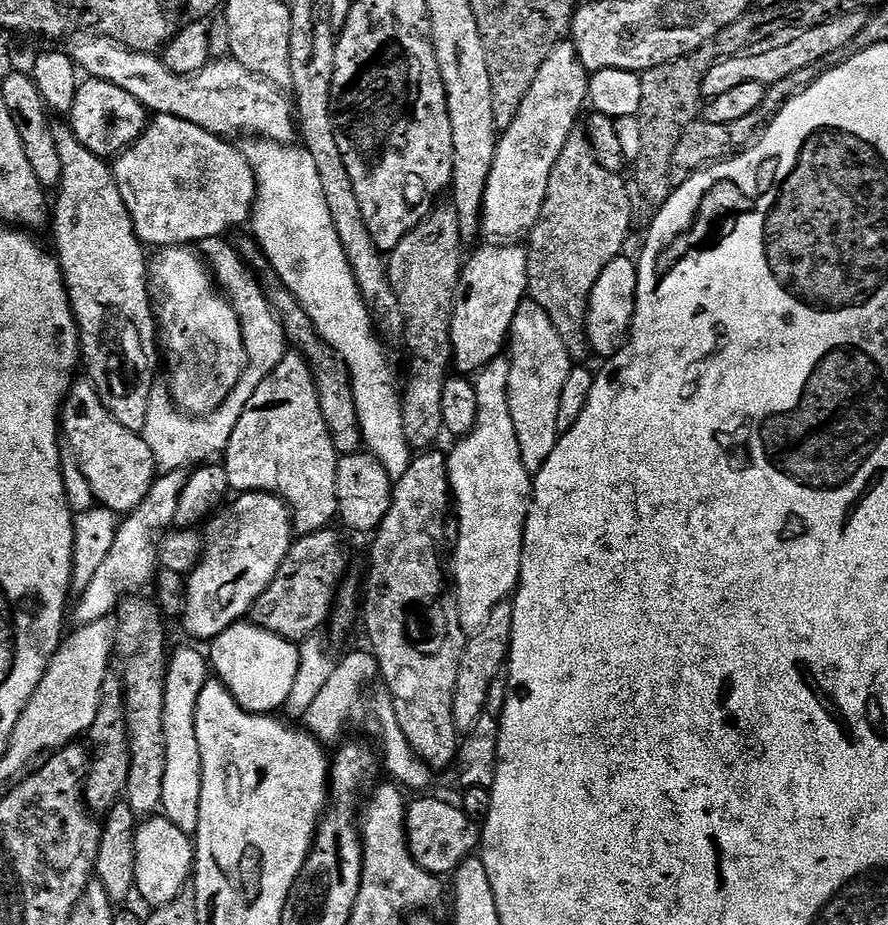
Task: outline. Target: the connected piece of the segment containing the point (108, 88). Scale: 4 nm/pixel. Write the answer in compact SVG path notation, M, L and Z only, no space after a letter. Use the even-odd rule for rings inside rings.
M88 78L77 87L70 113L72 132L86 150L98 156L103 158L119 156L143 134L149 123L148 109L138 102L138 98L134 98L134 94L126 94L122 86Z

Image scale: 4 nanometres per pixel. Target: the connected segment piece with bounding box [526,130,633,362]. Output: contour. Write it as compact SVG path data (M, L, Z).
M583 131L572 132L562 146L562 154L558 154L558 162L554 162L554 170L550 170L542 214L538 214L538 222L526 237L528 296L550 314L554 330L562 334L562 342L576 362L587 361L584 359L590 356L584 320L594 282L625 251L624 243L632 228L633 193L630 188L628 193L624 178L598 162Z

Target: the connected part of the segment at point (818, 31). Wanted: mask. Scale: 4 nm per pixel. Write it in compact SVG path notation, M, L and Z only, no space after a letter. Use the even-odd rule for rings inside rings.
M863 11L841 12L840 15L832 17L822 26L814 26L810 30L798 34L798 38L785 44L777 44L775 48L765 48L763 52L754 52L750 56L735 56L720 60L714 66L710 66L710 70L706 70L706 78L702 78L702 97L705 101L713 100L718 98L718 94L727 94L729 90L734 90L734 86L742 86L742 82L758 82L767 86L782 78L790 78L790 74L798 74L798 70L819 65L819 60L824 60L827 56L842 51L847 44L855 45L858 34L862 34L867 21L868 16Z

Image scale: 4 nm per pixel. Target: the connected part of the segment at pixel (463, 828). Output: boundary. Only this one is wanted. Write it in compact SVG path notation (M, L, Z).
M431 794L421 795L421 800L411 801L408 804L406 818L406 834L408 835L408 849L422 866L422 870L432 873L433 876L447 877L460 867L460 863L467 856L477 851L482 835L481 829L474 826L468 819L463 807L447 804L444 800L435 800Z

